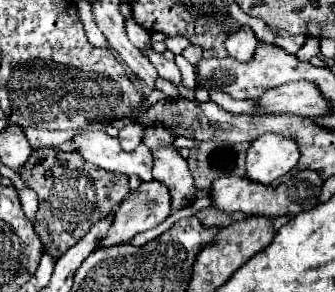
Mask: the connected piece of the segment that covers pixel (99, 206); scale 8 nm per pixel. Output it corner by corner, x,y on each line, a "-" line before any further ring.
38,148
32,152
26,170
20,176
38,194
36,234
40,236
44,250
56,260
72,244
76,244
88,228
104,214
112,212
128,196
128,178
100,170
98,166
84,162
76,152
62,152
56,148

